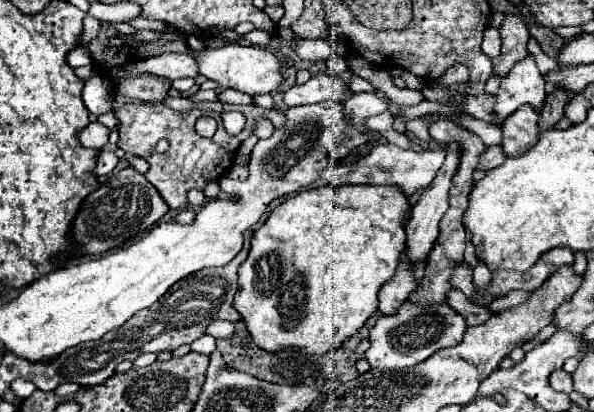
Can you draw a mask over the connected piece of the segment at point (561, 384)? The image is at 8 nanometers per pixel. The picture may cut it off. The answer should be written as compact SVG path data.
M556 370L556 372L552 372L552 376L550 376L550 384L552 384L552 388L554 390L558 390L558 392L566 392L566 394L570 394L574 388L572 388L572 378L570 378L570 374L566 374L564 370Z

